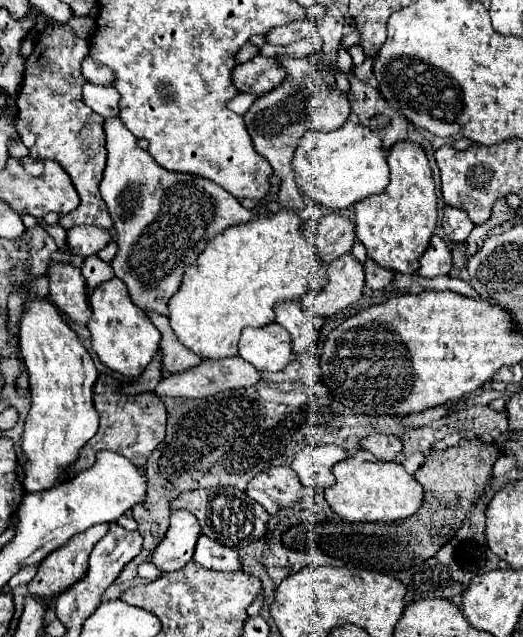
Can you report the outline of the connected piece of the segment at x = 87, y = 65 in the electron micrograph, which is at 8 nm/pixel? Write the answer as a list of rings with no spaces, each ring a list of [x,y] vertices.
[[[86,56],[82,60],[82,74],[88,82],[98,82],[98,84],[106,84],[106,86],[110,86],[114,82],[114,74],[106,66],[94,62],[90,56]]]

